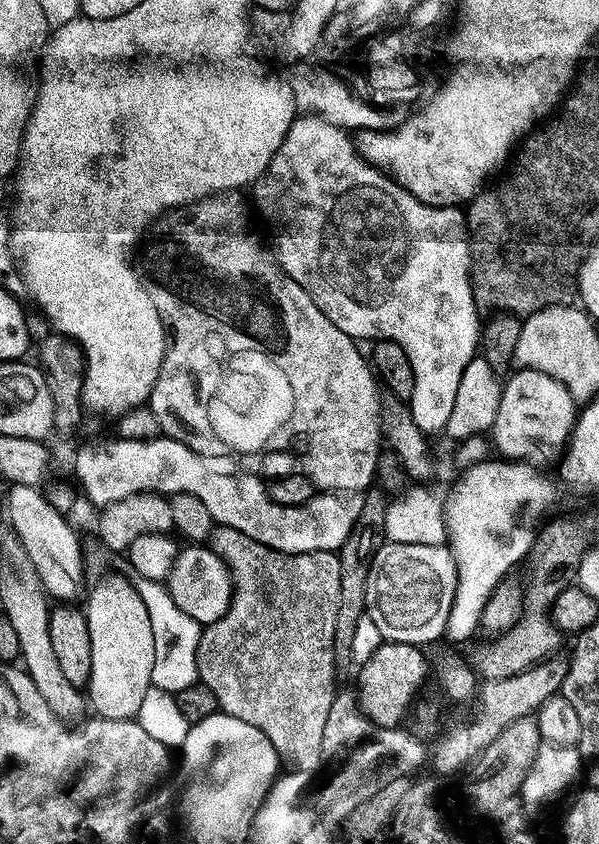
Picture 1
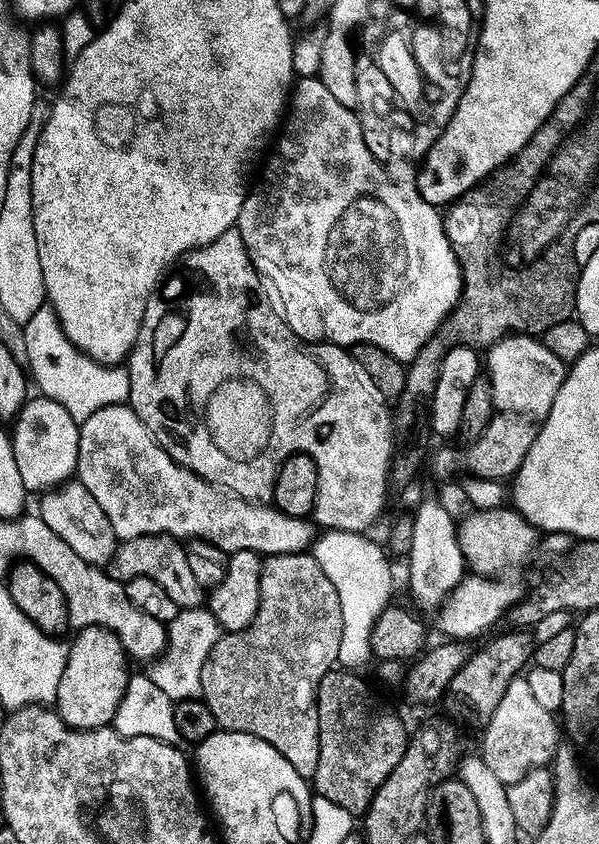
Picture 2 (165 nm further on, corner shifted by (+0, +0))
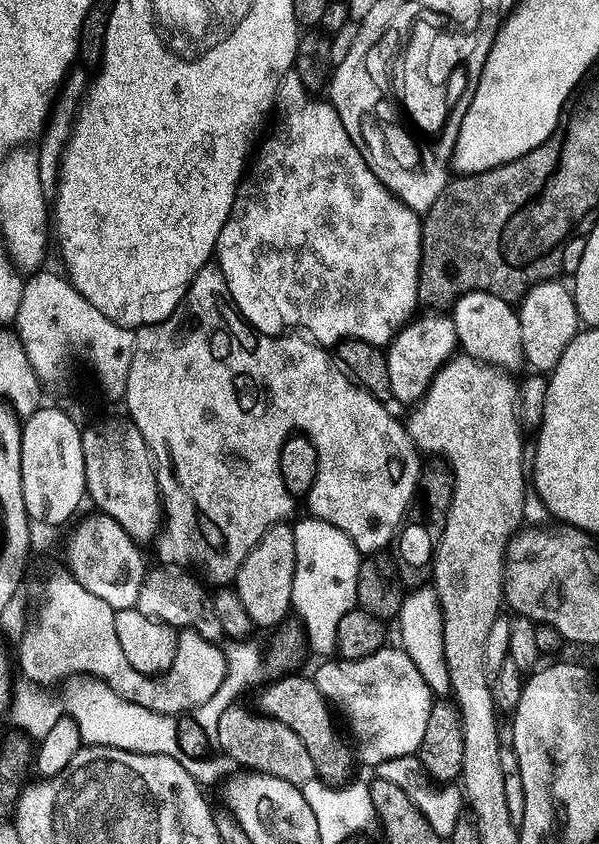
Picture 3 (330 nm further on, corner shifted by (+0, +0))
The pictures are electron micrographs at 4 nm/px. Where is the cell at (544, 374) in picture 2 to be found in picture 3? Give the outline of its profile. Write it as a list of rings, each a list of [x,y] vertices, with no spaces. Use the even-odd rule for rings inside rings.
[[[467,292],[456,299],[450,309],[456,339],[463,353],[497,368],[513,370],[525,363],[522,330],[517,309],[493,292]]]

